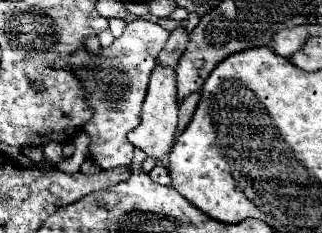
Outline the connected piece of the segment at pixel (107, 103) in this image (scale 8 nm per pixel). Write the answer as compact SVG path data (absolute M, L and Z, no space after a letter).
M148 19L128 21L124 33L114 39L110 47L102 47L98 53L92 53L86 47L80 47L76 55L58 59L52 63L54 69L72 71L80 79L84 97L92 105L92 119L84 125L84 133L90 137L90 155L102 169L130 167L134 147L126 139L128 131L140 125L142 101L146 97L146 87L150 73L156 65L156 57L168 41L168 31L160 25L148 25Z

